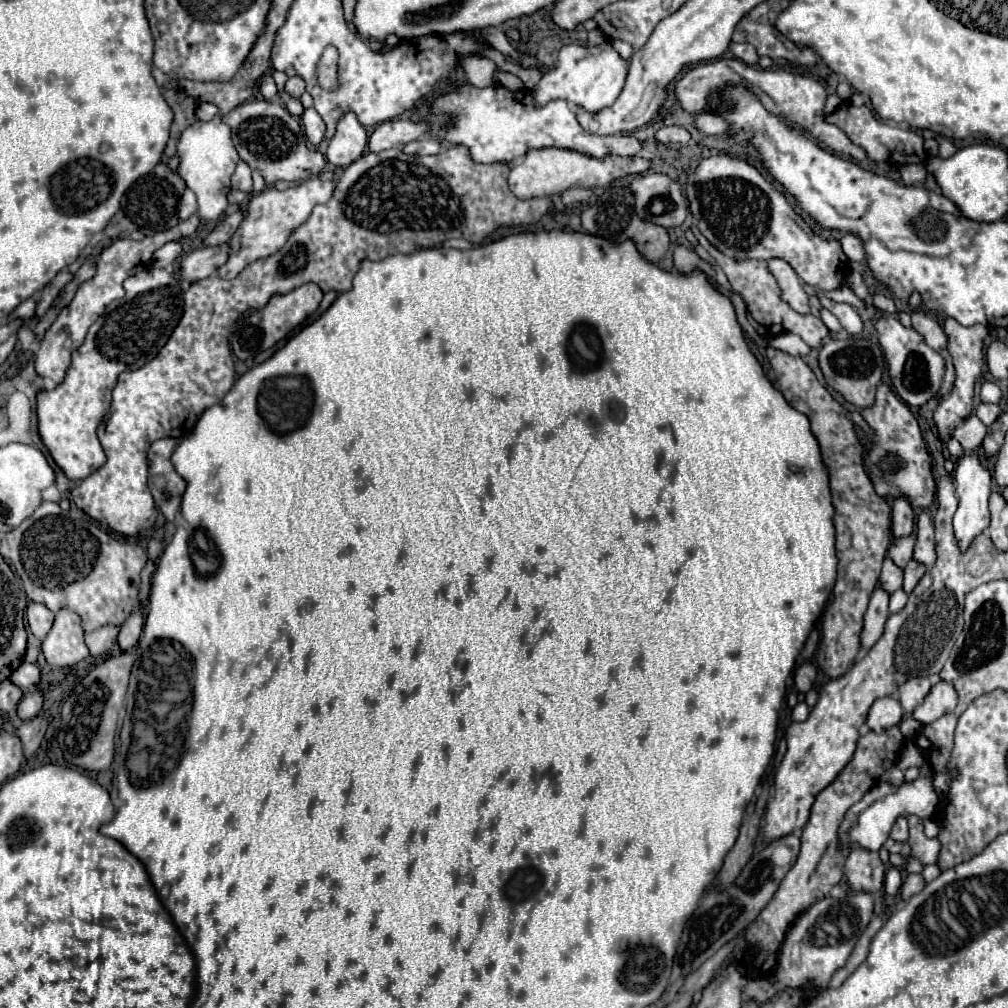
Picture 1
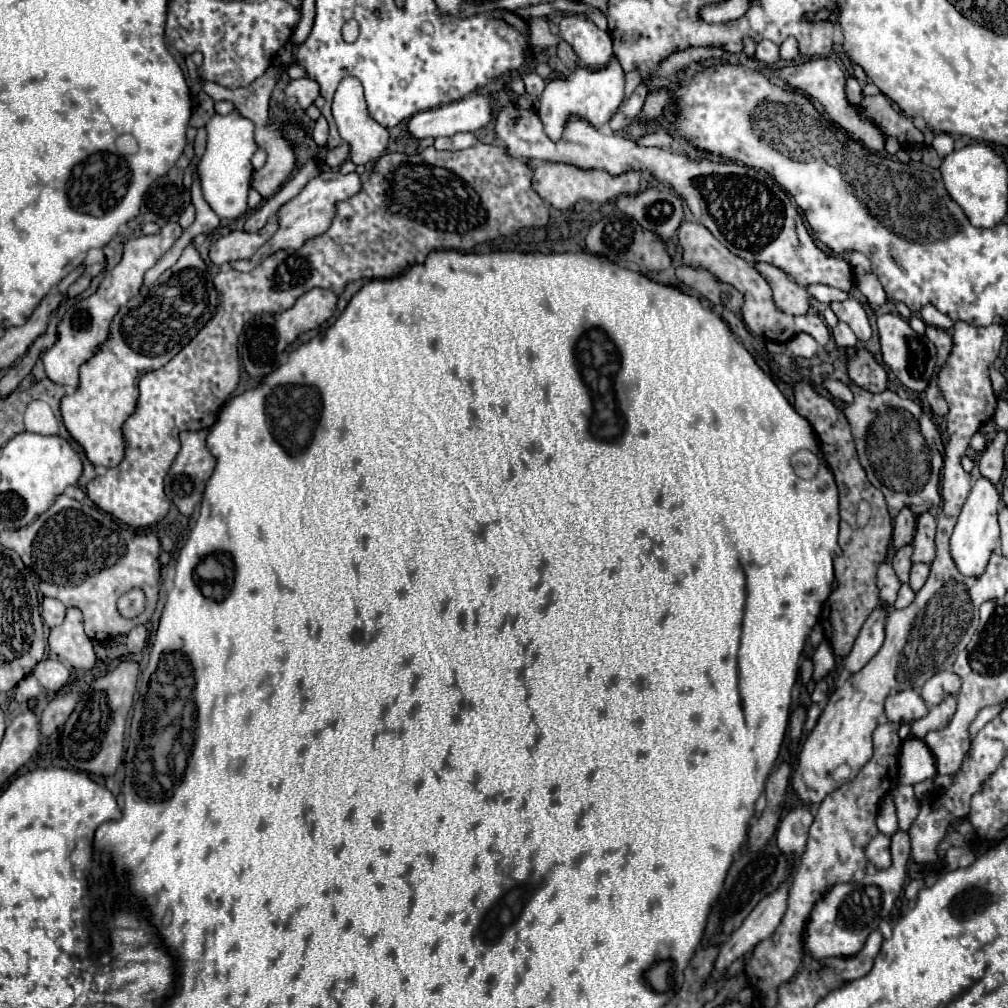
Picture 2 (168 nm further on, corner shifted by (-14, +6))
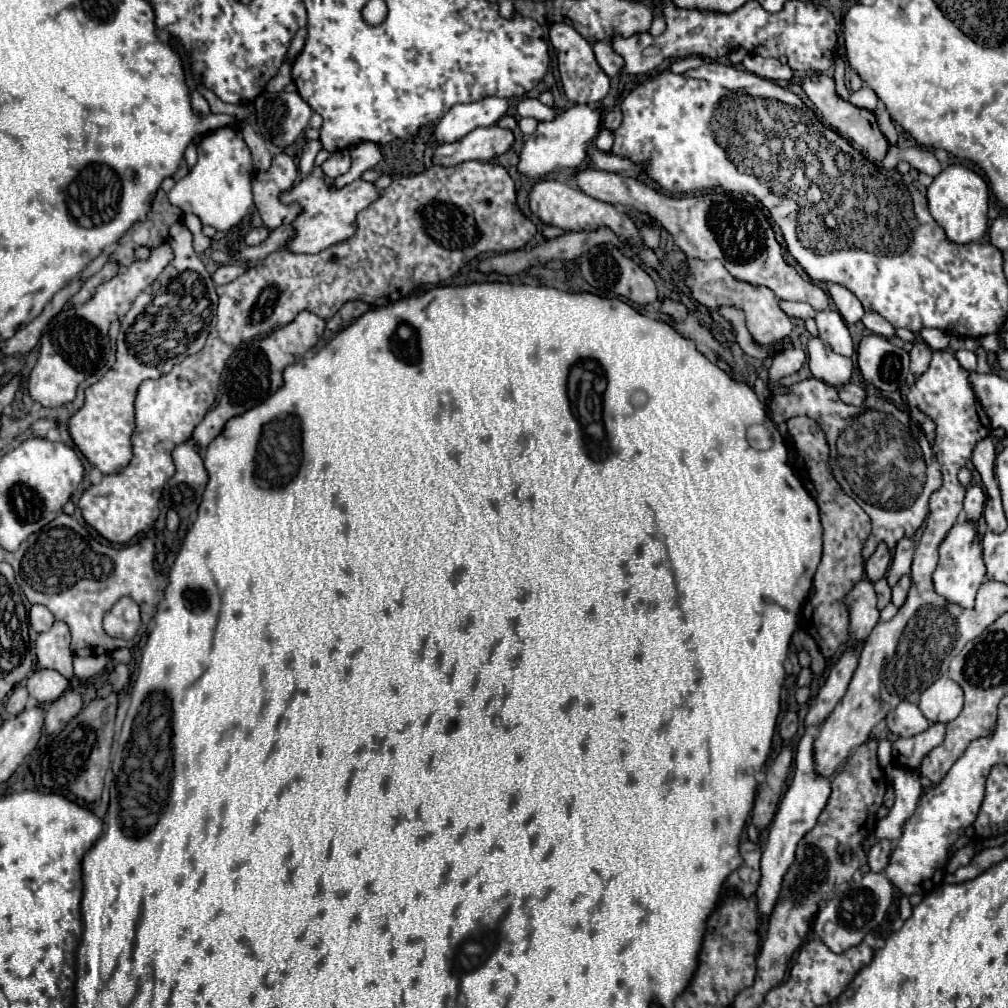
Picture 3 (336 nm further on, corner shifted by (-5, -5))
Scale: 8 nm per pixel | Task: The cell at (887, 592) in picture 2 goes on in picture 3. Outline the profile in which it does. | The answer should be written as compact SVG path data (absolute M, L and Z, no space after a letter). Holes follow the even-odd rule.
M868 578L860 580L854 590L846 596L846 604L850 610L850 638L856 640L856 644L864 642L880 620L876 600L878 596L874 584Z

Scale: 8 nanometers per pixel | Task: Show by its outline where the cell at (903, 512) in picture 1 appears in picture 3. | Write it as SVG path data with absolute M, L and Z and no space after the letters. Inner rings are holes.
M882 542L876 552L866 560L866 576L876 582L880 580L882 576L886 576L888 572L888 566L890 566L890 560L892 560L892 554L890 554L890 548Z

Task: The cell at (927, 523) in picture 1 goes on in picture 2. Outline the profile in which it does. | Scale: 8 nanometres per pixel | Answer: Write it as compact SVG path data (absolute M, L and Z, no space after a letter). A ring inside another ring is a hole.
M923 513L917 517L917 529L913 537L913 563L931 563L935 559L935 527L937 521L931 513Z

